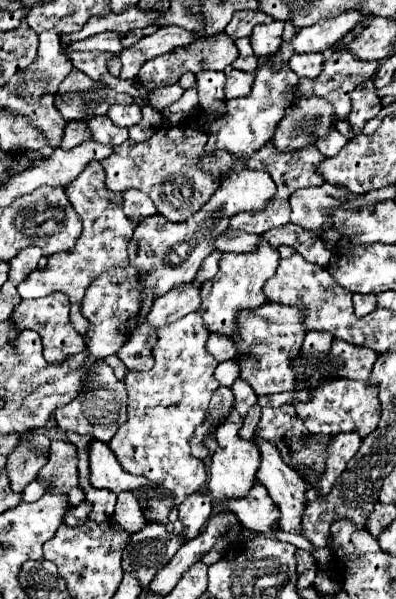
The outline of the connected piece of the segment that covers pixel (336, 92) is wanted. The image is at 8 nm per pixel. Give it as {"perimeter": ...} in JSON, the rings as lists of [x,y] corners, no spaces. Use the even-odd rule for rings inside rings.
{"perimeter":[[[331,51],[325,59],[323,73],[317,79],[299,79],[295,101],[301,99],[301,97],[313,97],[317,93],[317,97],[323,97],[329,103],[335,103],[337,119],[347,119],[347,115],[351,111],[351,93],[353,93],[353,89],[357,85],[361,85],[363,81],[371,79],[375,75],[375,71],[377,71],[377,63],[373,63],[373,61],[359,61],[349,51]]]}

